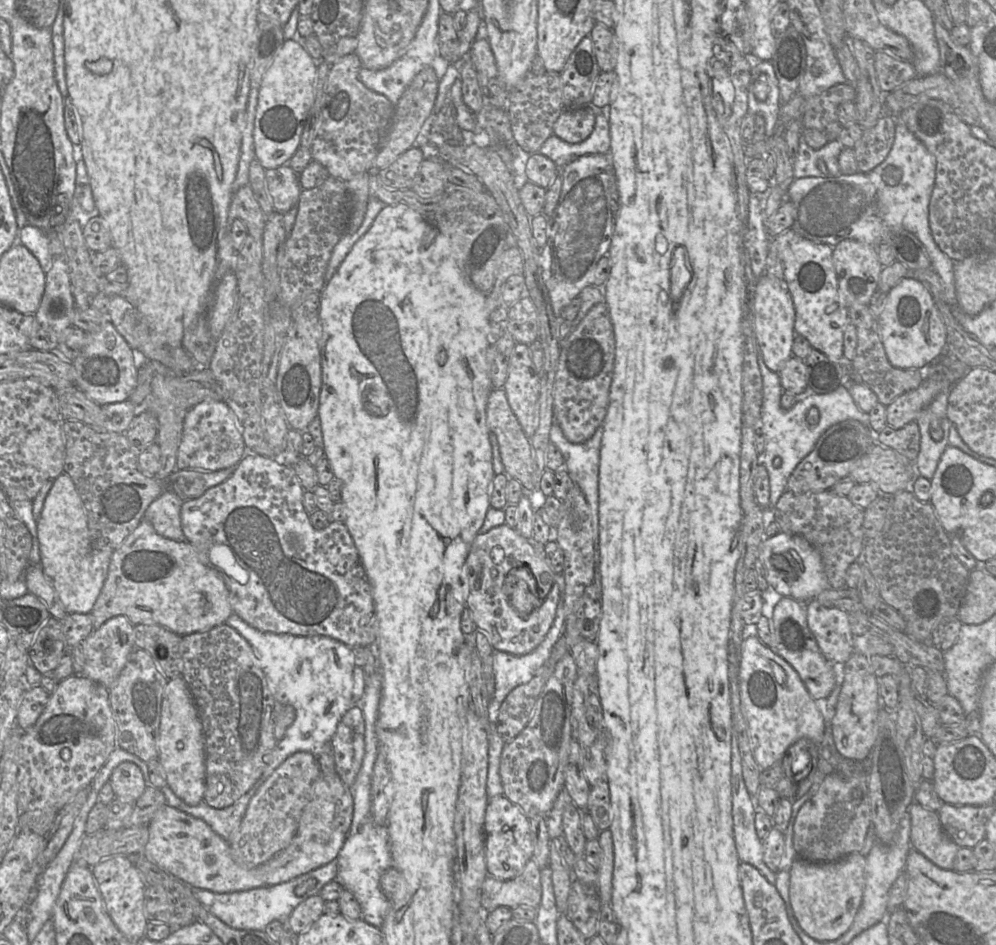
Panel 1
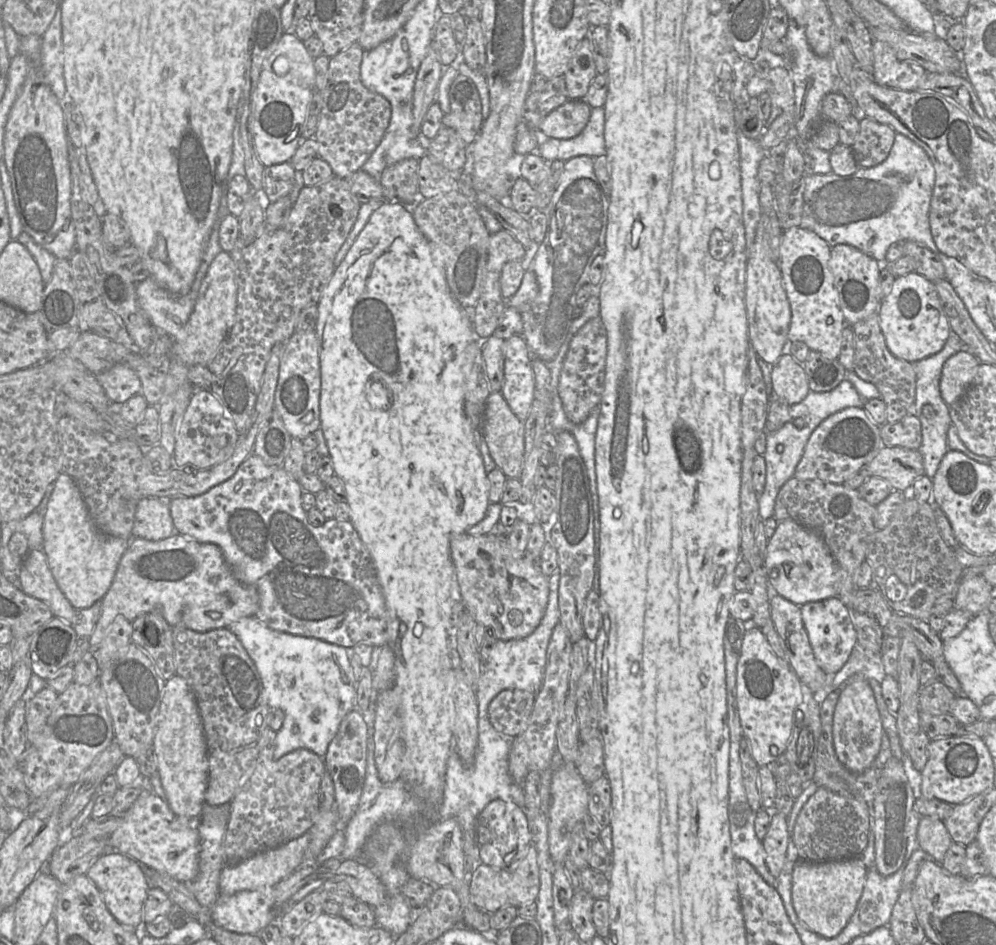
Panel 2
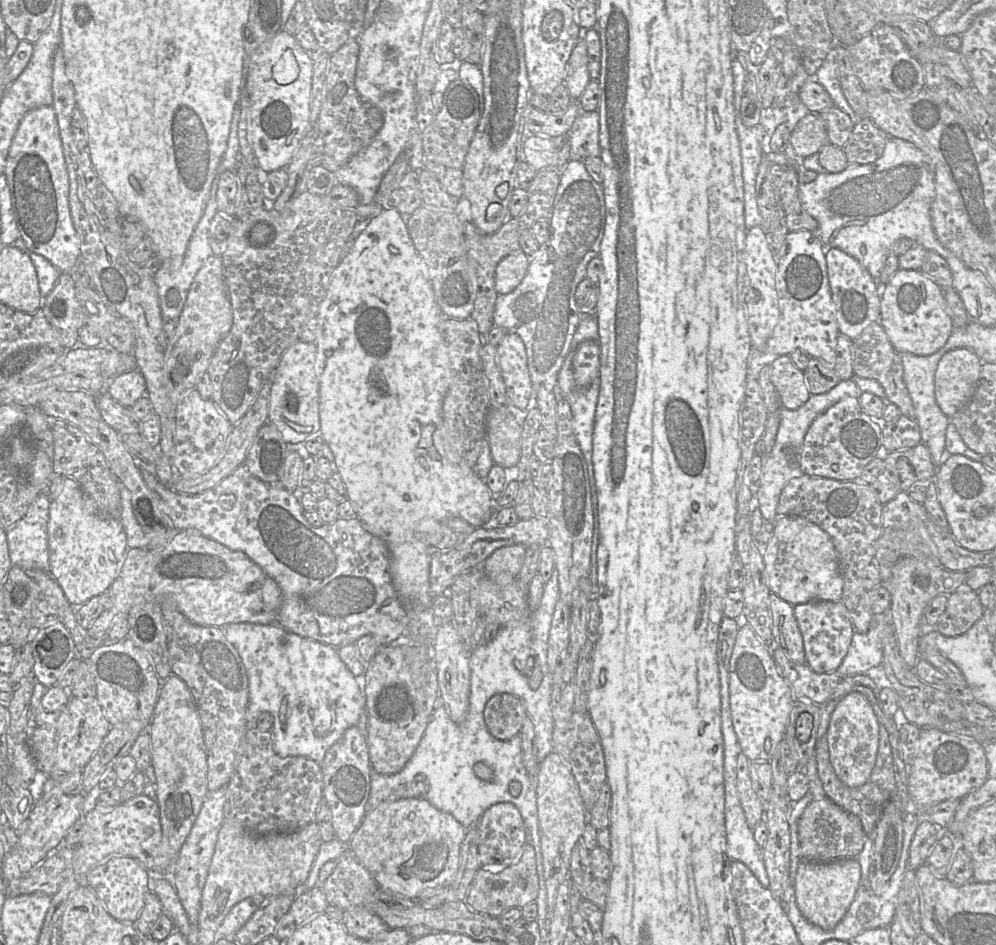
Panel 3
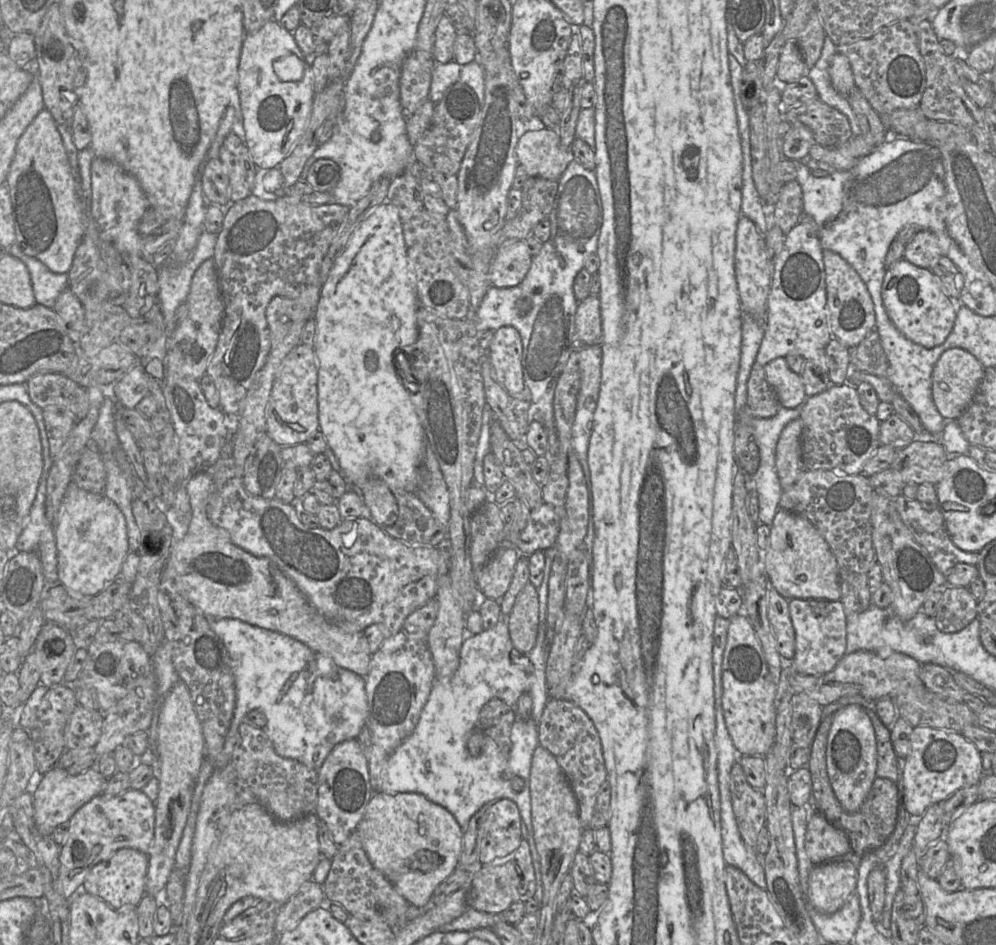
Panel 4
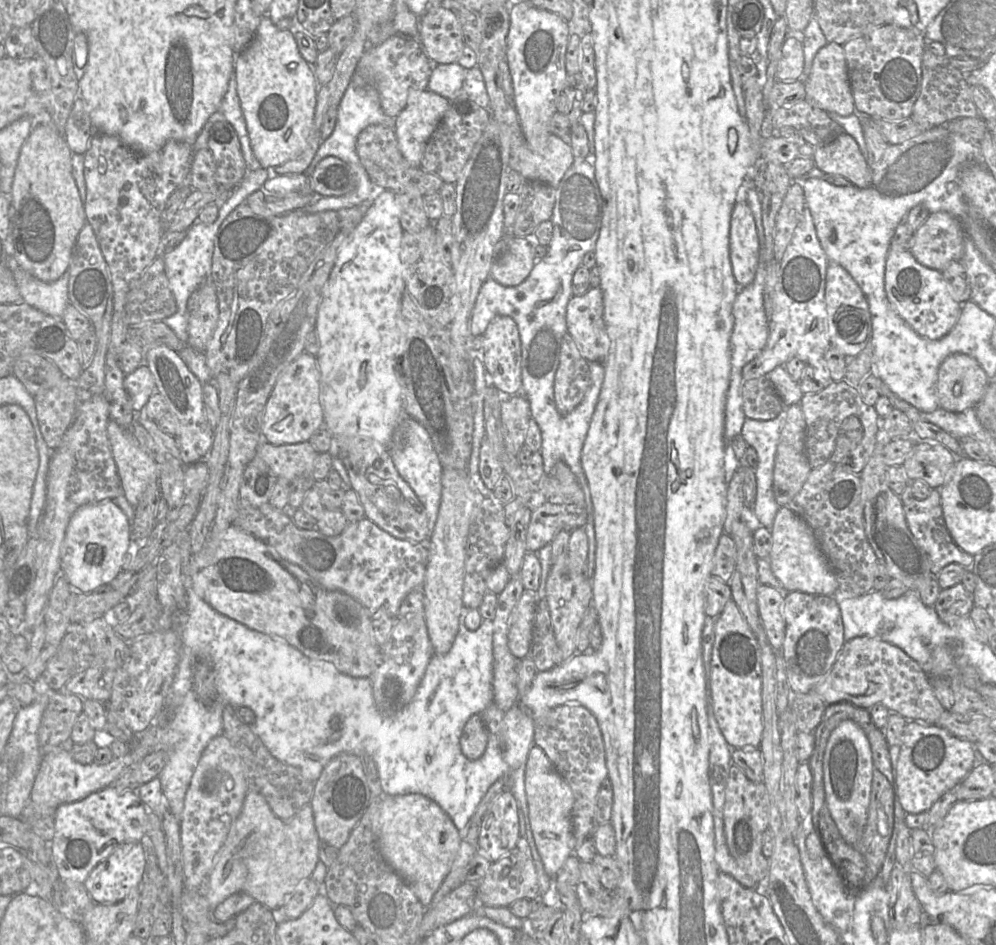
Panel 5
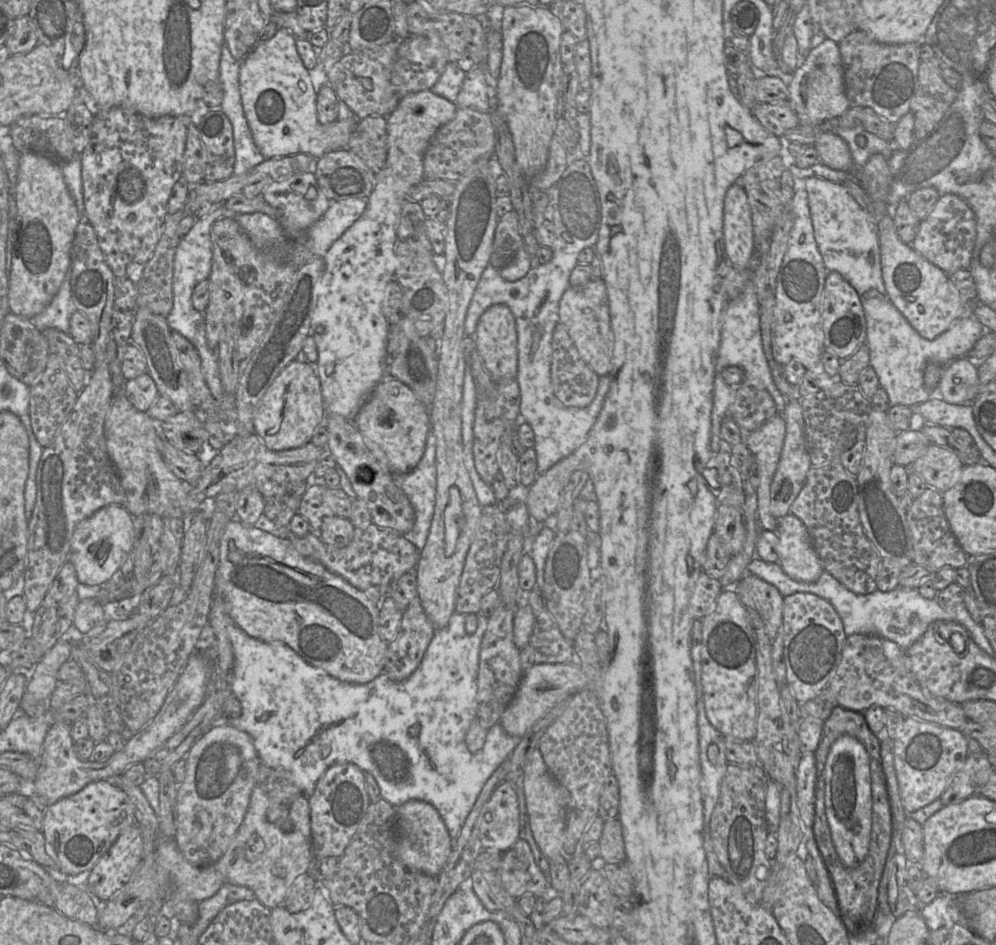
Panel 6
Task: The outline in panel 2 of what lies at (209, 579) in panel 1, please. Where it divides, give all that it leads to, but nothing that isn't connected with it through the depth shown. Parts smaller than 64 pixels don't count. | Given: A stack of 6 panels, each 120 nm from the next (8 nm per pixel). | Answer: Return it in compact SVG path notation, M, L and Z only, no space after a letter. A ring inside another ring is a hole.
M178 533L159 541L132 537L119 562L112 584L101 599L101 613L89 637L89 651L97 651L117 615L132 622L142 613L158 611L171 627L207 632L228 628L231 623L244 617L255 617L259 605L257 591L235 578L218 546L201 543Z

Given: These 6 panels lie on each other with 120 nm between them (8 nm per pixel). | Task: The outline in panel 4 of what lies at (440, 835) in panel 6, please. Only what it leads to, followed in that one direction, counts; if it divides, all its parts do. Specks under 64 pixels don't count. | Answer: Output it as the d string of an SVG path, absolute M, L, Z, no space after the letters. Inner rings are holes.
M374 792L355 830L372 865L410 905L427 908L438 885L459 866L462 828L446 808L422 794Z

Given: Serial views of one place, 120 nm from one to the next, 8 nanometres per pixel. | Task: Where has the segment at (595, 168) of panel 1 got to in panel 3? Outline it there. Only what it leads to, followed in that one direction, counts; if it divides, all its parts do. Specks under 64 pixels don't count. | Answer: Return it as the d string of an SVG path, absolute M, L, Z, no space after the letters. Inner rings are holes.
M571 158L565 166L560 169L560 182L556 191L552 214L549 220L550 223L550 236L548 240L543 244L540 245L538 250L532 255L530 260L527 273L521 283L510 293L499 295L496 299L494 315L493 315L493 323L494 326L503 328L504 330L508 331L507 333L516 333L520 336L522 341L524 342L526 353L527 353L527 364L528 370L530 374L530 379L535 391L536 387L545 387L548 390L555 391L557 388L557 380L559 371L563 365L563 362L566 356L569 354L571 350L571 343L576 332L577 326L582 318L581 314L579 313L579 303L576 302L575 299L575 292L579 283L587 277L587 265L591 259L595 256L599 255L600 251L600 244L604 234L605 228L605 199L604 199L604 192L601 184L597 183L588 173L585 168L584 159L575 159Z

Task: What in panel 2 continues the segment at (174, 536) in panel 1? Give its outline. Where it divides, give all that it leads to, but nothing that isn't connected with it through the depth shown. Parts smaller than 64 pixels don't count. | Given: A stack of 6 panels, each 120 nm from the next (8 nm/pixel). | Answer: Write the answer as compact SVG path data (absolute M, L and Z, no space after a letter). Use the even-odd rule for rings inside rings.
M146 498L139 501L132 537L159 541L177 533L169 508L170 499Z

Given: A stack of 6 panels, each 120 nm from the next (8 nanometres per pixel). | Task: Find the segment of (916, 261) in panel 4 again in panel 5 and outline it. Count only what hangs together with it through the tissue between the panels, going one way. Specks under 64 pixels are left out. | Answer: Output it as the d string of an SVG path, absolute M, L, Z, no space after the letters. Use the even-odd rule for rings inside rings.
M935 212L914 232L910 252L923 266L942 271L950 262L960 261L964 246L960 220L947 212Z

